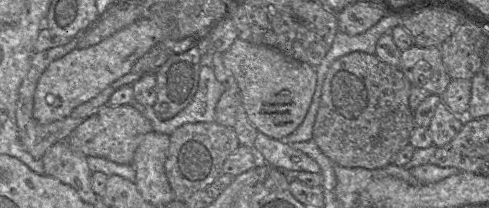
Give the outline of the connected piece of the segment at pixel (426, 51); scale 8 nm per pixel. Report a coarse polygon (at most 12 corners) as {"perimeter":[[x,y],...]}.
{"perimeter":[[413,45],[400,69],[413,87],[441,96],[451,81],[439,47]]}

